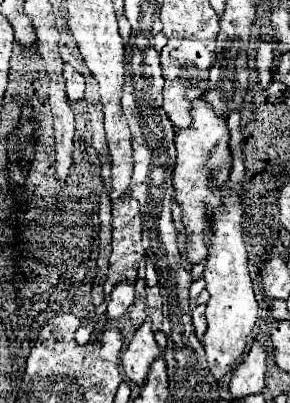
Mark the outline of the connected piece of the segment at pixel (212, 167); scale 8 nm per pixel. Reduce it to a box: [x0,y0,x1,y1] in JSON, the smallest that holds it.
[173,97,231,265]

